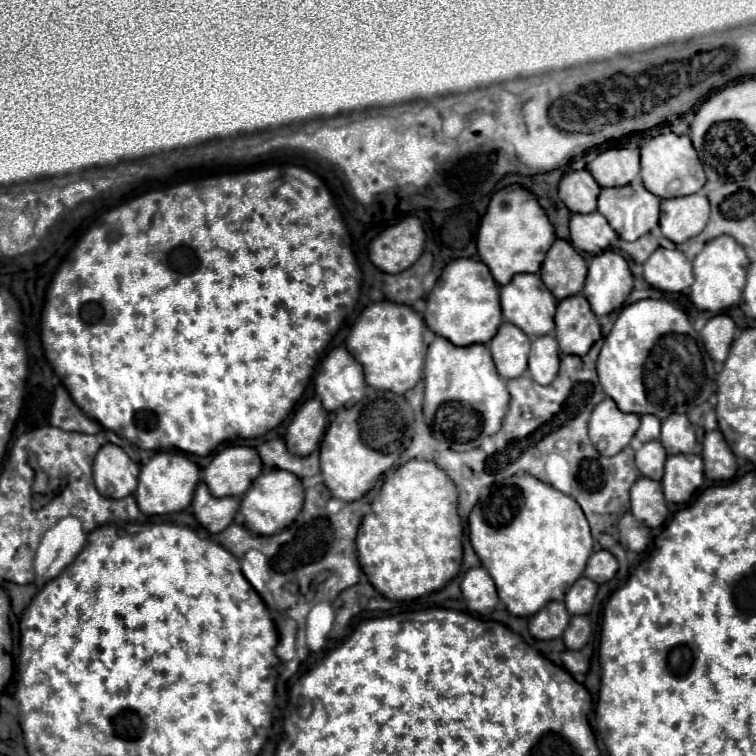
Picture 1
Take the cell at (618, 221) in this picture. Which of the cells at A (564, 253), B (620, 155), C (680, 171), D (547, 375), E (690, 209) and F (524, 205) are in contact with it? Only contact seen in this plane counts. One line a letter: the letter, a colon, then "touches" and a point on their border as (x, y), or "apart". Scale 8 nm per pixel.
A: apart
B: touches (620, 186)
C: touches (648, 189)
D: apart
E: touches (659, 213)
F: apart

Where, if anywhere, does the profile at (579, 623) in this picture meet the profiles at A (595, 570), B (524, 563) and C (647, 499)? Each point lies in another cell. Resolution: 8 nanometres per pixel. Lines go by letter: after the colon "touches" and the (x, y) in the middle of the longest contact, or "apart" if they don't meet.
A: apart
B: apart
C: apart

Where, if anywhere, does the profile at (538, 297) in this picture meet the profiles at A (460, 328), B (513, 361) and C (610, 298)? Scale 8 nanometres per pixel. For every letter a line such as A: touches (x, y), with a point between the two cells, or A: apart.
A: touches (500, 304)
B: touches (518, 327)
C: apart

